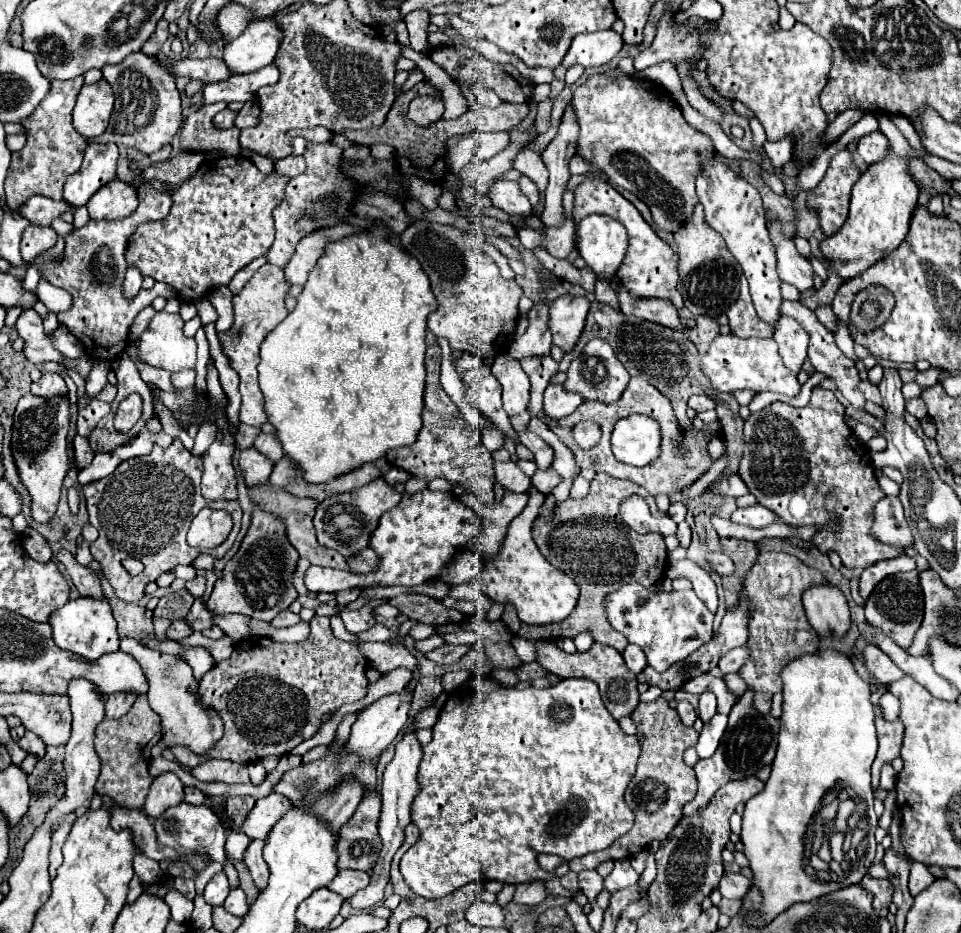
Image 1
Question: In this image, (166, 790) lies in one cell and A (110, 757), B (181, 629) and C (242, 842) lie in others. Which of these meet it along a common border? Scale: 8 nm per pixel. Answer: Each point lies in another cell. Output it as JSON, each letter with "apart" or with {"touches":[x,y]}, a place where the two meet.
{"A":{"touches":[147,794]},"B":"apart","C":"apart"}

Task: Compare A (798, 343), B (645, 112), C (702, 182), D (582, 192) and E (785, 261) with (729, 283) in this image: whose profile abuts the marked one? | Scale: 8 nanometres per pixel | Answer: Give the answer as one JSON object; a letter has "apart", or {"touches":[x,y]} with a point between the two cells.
{"A":"apart","B":{"touches":[688,221]},"C":{"touches":[723,239]},"D":{"touches":[678,279]},"E":"apart"}

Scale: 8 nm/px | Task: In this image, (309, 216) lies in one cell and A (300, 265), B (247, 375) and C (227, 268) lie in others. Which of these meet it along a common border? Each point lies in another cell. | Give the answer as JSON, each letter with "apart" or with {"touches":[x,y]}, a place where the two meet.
{"A":{"touches":[305,235]},"B":{"touches":[275,264]},"C":{"touches":[272,216]}}

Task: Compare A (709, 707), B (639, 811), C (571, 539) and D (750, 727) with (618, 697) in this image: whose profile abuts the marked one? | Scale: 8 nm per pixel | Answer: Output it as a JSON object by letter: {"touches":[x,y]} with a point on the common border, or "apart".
{"A":"apart","B":{"touches":[634,709]},"C":{"touches":[608,645]},"D":"apart"}

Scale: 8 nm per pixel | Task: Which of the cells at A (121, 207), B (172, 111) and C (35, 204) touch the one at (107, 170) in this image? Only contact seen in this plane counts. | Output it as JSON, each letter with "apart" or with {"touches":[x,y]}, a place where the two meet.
{"A":{"touches":[99,189]},"B":{"touches":[104,143]},"C":{"touches":[69,202]}}

